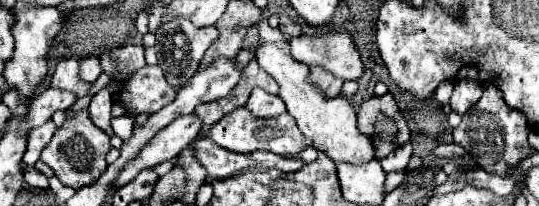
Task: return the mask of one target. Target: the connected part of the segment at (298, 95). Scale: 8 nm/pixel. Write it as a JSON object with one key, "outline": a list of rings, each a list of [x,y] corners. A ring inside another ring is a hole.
{"outline":[[[259,41],[257,47],[257,61],[259,65],[279,83],[279,95],[283,97],[287,105],[287,113],[295,117],[297,127],[305,137],[313,141],[313,147],[317,151],[327,153],[335,163],[345,161],[353,165],[363,165],[375,159],[375,149],[369,137],[357,129],[357,113],[353,105],[343,97],[325,97],[317,85],[309,81],[309,67],[301,65],[301,61],[293,61],[289,57],[289,43],[279,41],[279,43],[263,43]]]}

